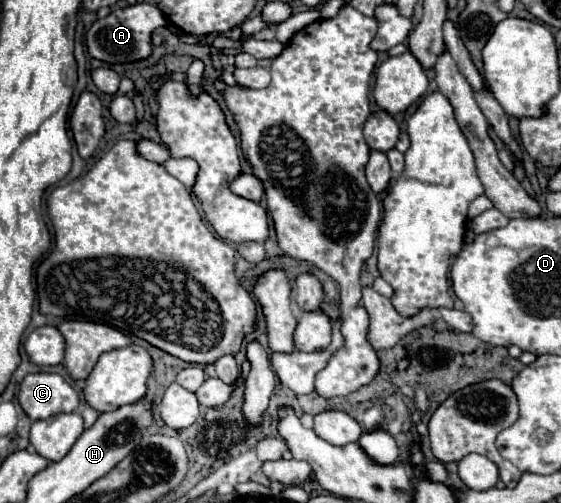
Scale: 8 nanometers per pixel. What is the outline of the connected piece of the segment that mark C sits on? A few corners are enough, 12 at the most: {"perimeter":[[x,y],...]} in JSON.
{"perimeter":[[30,373],[18,403],[32,421],[78,411],[80,397],[56,373]]}

